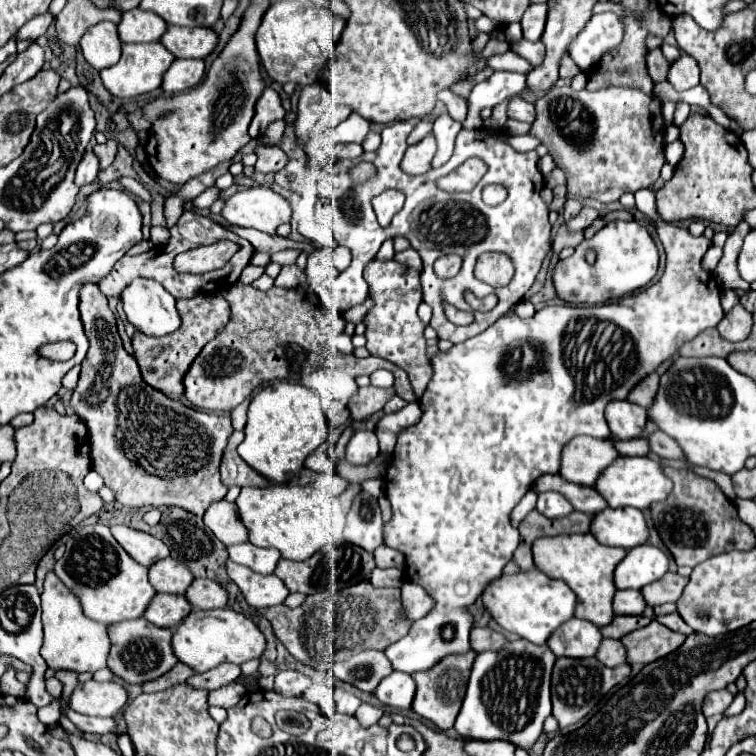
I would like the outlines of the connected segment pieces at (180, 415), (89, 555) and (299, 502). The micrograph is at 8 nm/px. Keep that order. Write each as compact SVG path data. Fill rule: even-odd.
M87 283L79 291L79 313L91 347L81 363L83 369L79 375L79 385L71 397L71 407L87 427L91 439L91 467L115 493L115 501L119 501L125 507L139 509L149 505L175 505L185 511L191 511L193 515L203 515L203 511L211 503L221 501L227 493L227 487L219 479L219 463L227 439L233 433L231 419L225 415L195 411L191 407L185 407L181 401L169 399L167 395L145 385L135 357L123 349L113 313L107 305L107 297L99 291L95 283Z
M101 523L79 525L69 531L65 553L59 561L55 561L53 571L65 587L79 597L85 615L105 625L141 617L155 595L155 589L147 579L147 567L133 561L123 547L115 543L109 527Z
M271 485L267 489L243 487L237 509L249 531L249 541L257 547L275 547L285 559L305 561L321 547L335 543L345 527L345 509L337 497L301 485Z

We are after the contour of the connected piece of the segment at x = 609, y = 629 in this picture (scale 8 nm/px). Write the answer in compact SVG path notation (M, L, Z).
M617 615L611 625L607 625L607 627L601 629L601 633L603 633L605 637L611 637L611 639L621 639L623 635L627 635L627 633L631 633L631 631L649 625L649 621L651 621L651 619L647 619L647 617L643 617L643 615L639 615L639 617Z

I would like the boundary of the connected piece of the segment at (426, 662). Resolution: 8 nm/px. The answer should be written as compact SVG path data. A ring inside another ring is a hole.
M639 189L635 201L637 209L657 223L657 235L667 251L665 273L655 285L621 299L621 303L597 307L551 305L537 311L531 319L507 313L483 333L453 345L449 351L437 351L431 357L433 375L425 395L419 399L423 415L419 423L397 435L397 445L385 475L385 495L391 501L393 517L383 527L383 541L405 555L409 581L421 585L435 601L433 609L423 619L413 621L411 631L403 639L385 649L395 671L427 671L443 657L467 653L471 649L469 631L473 629L473 615L467 607L475 603L485 589L485 583L501 575L519 545L519 531L509 523L513 507L531 489L537 477L559 471L561 449L575 435L609 439L611 431L603 417L603 409L609 401L625 399L647 373L653 373L665 359L677 355L677 349L685 341L709 327L717 327L723 319L719 303L721 287L713 273L707 273L701 267L703 255L713 245L711 239L703 235L693 237L689 229L665 223L655 213L651 189ZM525 341L541 351L541 361L531 369L527 379L523 375L513 375L509 361L511 353ZM577 349L587 349L587 355L577 357ZM445 625L451 625L455 631L451 641L441 637Z

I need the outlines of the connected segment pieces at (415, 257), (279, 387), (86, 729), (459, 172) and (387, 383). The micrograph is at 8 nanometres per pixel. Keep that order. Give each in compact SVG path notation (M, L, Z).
M413 249L395 253L395 261L397 261L397 263L403 263L403 265L407 265L407 267L411 267L411 269L421 271L421 257L419 257L419 253L415 253Z
M275 381L263 387L251 399L247 411L245 439L239 445L239 457L263 477L275 483L287 483L299 471L311 451L327 439L327 419L315 395L305 385L293 381Z
M67 709L69 719L83 731L83 733L93 733L93 735L107 735L107 733L115 733L115 721L111 717L103 719L103 717L87 717L87 715L79 715L71 709Z
M471 157L465 163L461 163L455 171L451 171L449 175L441 177L435 181L435 185L447 193L457 193L457 191L471 191L487 173L487 165L485 161Z
M375 371L371 375L371 385L381 387L381 389L389 389L389 387L393 387L393 375L389 371Z

